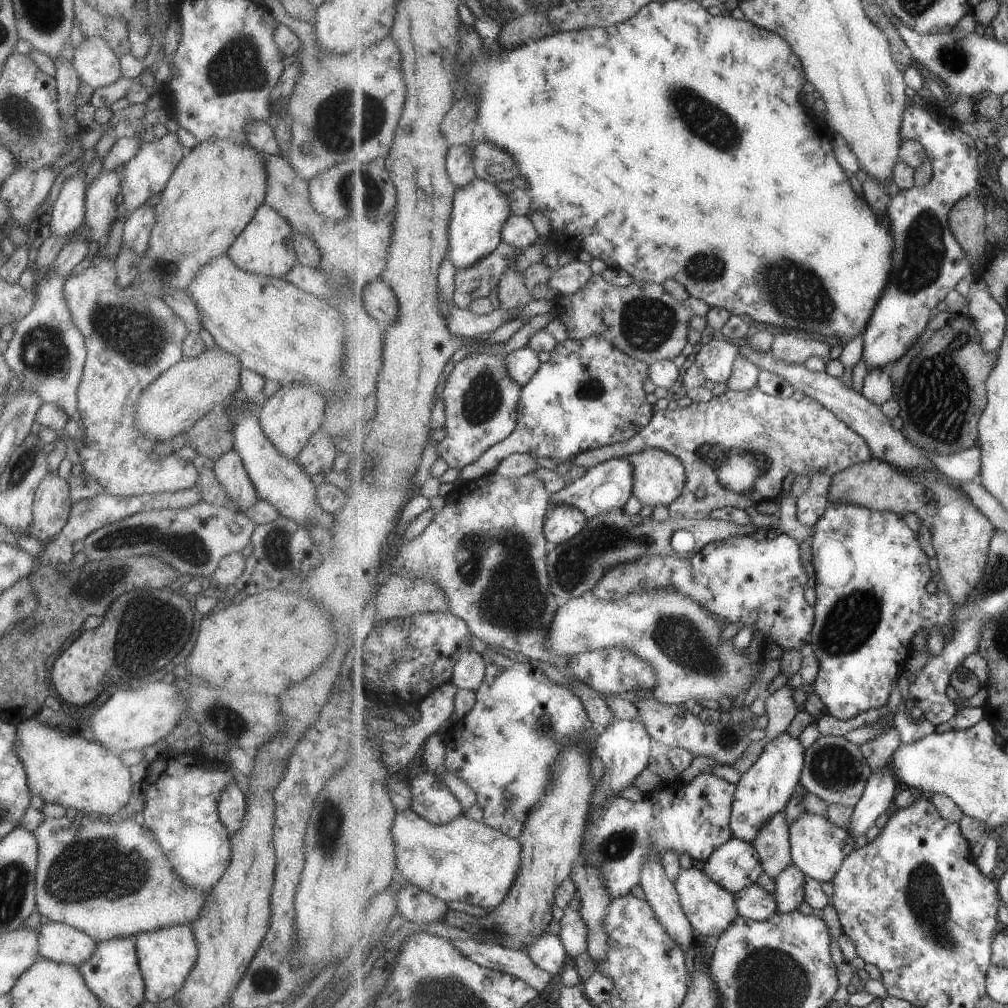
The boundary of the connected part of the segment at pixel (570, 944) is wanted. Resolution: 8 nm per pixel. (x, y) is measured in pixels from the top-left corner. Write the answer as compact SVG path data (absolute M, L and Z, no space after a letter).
M568 907L566 909L566 915L560 923L560 935L568 949L570 959L574 960L578 958L580 954L589 952L590 929L582 908Z

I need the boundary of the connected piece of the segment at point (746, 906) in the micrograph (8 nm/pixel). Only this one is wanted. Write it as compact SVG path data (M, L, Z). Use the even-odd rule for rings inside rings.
M760 885L745 888L737 894L740 914L755 921L765 921L779 911L777 896Z

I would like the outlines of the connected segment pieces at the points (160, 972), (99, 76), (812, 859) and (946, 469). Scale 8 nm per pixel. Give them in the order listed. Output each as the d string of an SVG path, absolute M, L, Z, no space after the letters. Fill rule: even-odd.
M174 925L134 936L138 962L145 980L145 1000L160 1002L171 998L184 986L199 955L192 925Z
M84 38L82 44L73 50L71 63L81 82L94 88L94 91L110 86L122 77L120 59L104 38Z
M806 811L791 826L791 843L795 864L809 877L822 882L832 882L837 877L845 860L856 850L854 840L850 830L832 822L827 816L817 815L810 811Z
M971 449L951 455L929 454L940 472L957 481L980 480L983 471L983 450Z

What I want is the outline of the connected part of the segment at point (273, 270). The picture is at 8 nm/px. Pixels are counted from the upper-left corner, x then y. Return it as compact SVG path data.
M266 203L258 207L254 218L238 238L234 239L227 253L236 266L267 277L284 278L294 265L300 263L295 249L295 229L286 218Z

